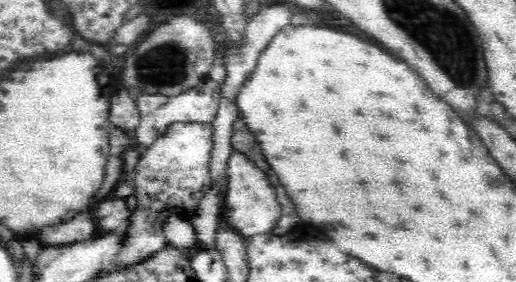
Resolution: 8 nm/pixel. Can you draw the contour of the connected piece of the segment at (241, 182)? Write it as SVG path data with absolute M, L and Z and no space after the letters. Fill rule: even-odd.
M252 161L252 170L242 168L238 176L230 176L226 180L226 194L223 197L223 206L220 208L219 222L224 221L234 231L248 239L258 233L268 233L272 230L282 214L280 203L276 199L276 191L270 184L266 174Z

